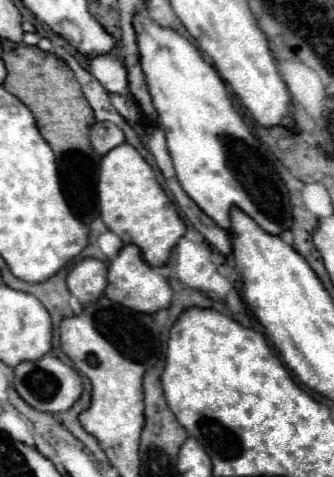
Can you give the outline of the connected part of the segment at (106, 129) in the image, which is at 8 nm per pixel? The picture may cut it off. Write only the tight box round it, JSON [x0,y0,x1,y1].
[90,122,124,156]

